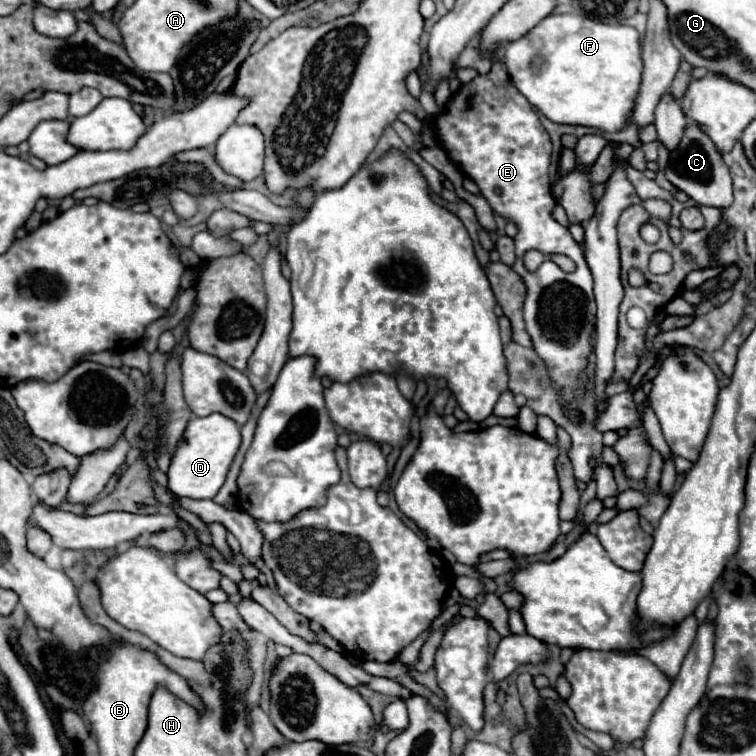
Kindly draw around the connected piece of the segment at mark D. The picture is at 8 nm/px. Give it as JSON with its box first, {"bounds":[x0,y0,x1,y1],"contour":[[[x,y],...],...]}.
{"bounds":[169,414,241,498],"contour":[[[209,414],[205,418],[191,418],[183,438],[171,454],[169,466],[169,490],[177,496],[187,498],[215,498],[225,482],[229,466],[239,450],[241,432],[239,426],[221,414]]]}

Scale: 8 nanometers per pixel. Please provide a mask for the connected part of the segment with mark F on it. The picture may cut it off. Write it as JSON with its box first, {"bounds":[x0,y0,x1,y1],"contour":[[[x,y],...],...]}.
{"bounds":[505,14,641,132],"contour":[[[551,14],[519,40],[505,44],[505,64],[515,88],[549,120],[617,132],[633,110],[633,96],[641,82],[639,34],[623,24],[603,24],[579,14]]]}

